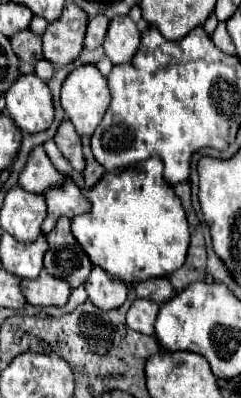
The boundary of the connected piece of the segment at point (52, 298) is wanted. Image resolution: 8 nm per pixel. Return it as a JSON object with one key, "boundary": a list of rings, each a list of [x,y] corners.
{"boundary":[[[43,269],[39,279],[21,281],[21,293],[25,295],[27,303],[31,303],[31,305],[61,307],[69,301],[71,287],[67,287],[67,283],[63,283],[63,279],[55,279],[53,275],[49,275]]]}

